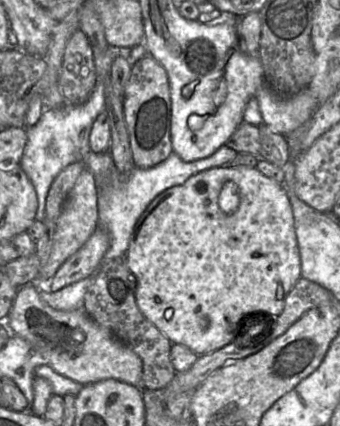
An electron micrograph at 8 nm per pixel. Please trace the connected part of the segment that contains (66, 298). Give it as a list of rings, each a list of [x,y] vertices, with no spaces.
[[[94,275],[70,284],[56,292],[46,287],[40,288],[40,298],[56,310],[72,311],[84,309],[84,297],[88,288],[93,284]]]

